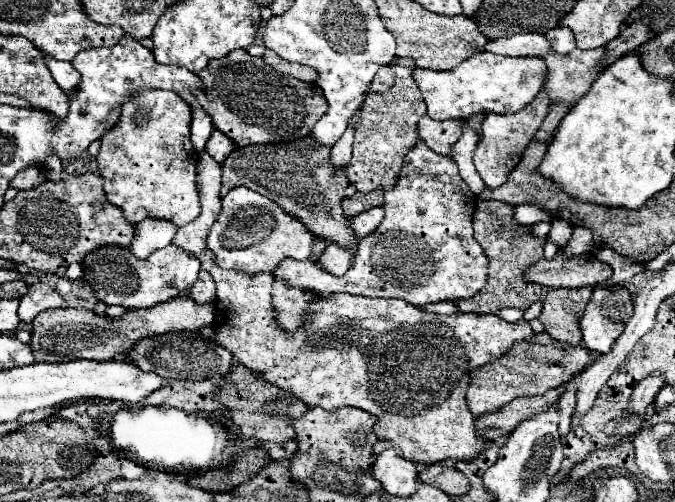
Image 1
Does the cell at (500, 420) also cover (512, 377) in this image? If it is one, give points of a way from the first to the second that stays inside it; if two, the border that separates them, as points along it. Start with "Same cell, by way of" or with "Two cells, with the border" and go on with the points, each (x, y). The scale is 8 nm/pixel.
Two cells, with the border (476, 417), (496, 411), (513, 399), (524, 396), (541, 396), (554, 388), (562, 386)

